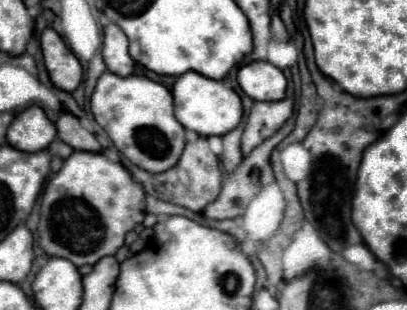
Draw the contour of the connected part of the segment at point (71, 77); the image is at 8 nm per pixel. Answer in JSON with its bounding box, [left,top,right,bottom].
[41,28,83,92]

